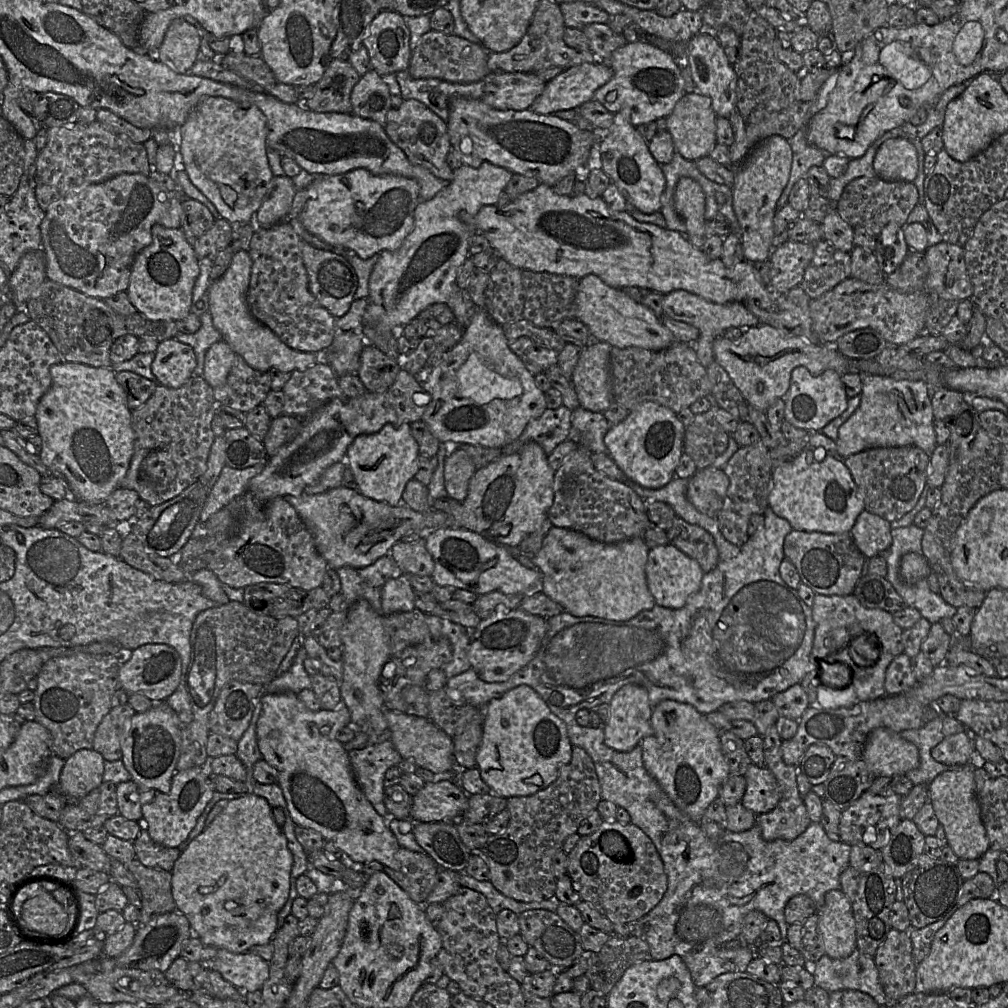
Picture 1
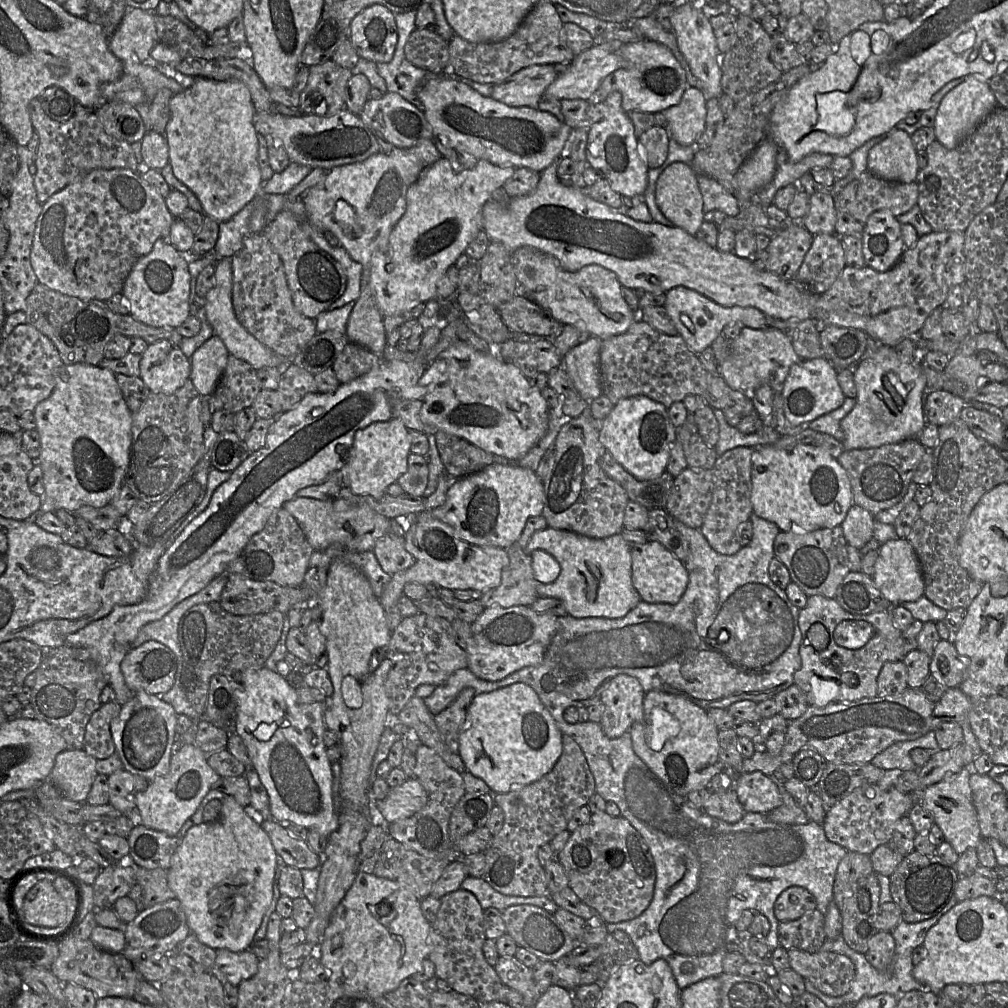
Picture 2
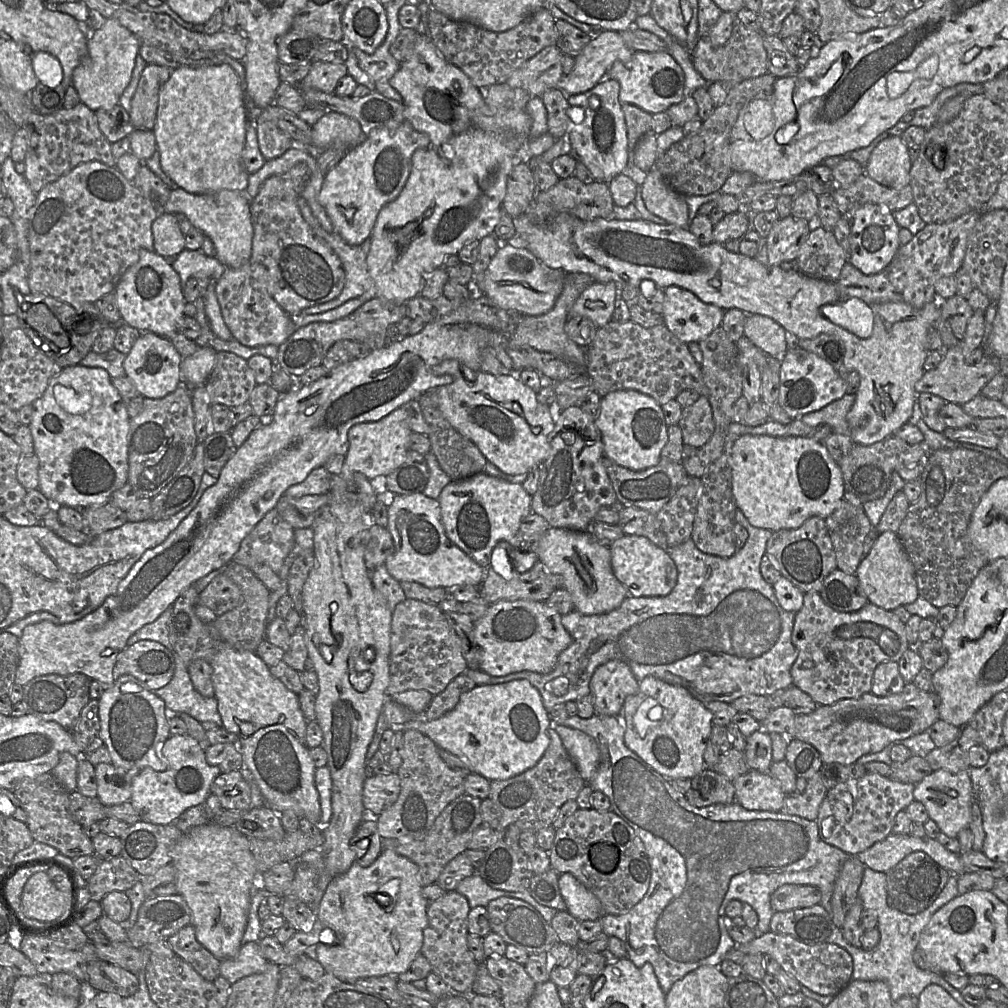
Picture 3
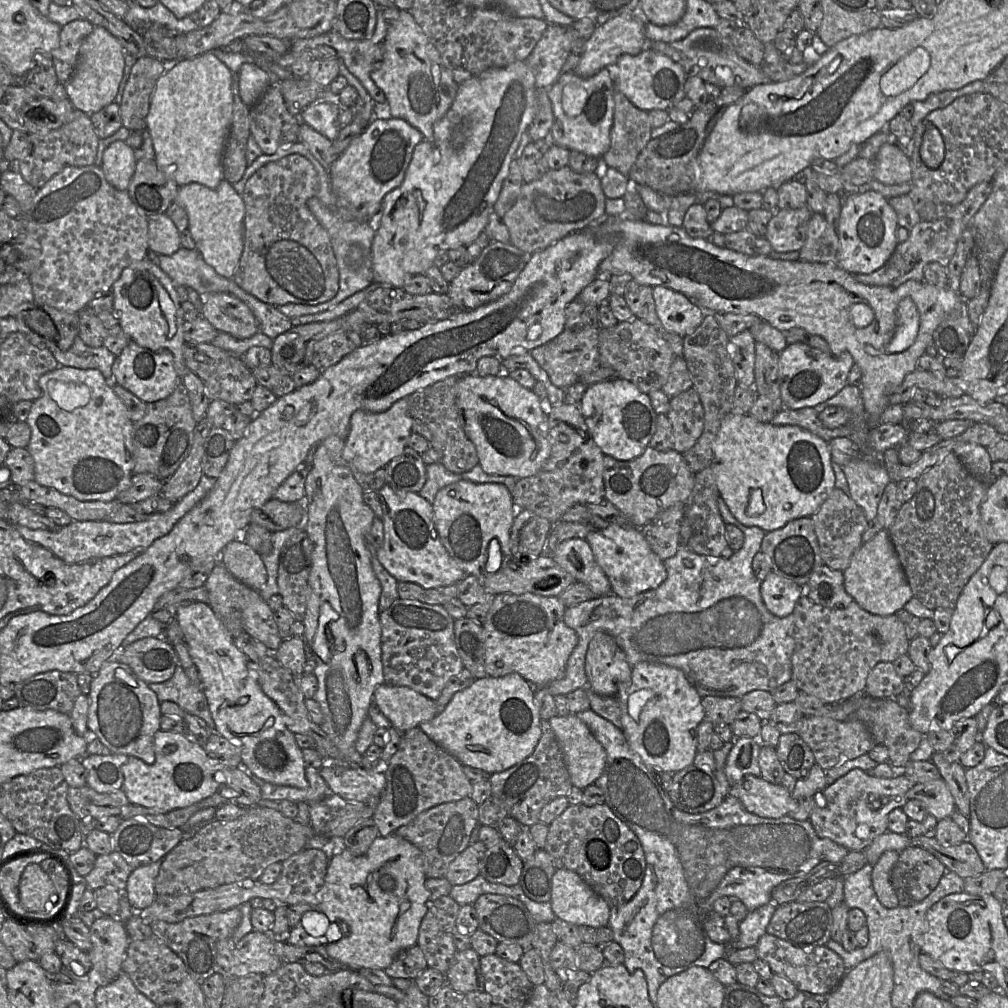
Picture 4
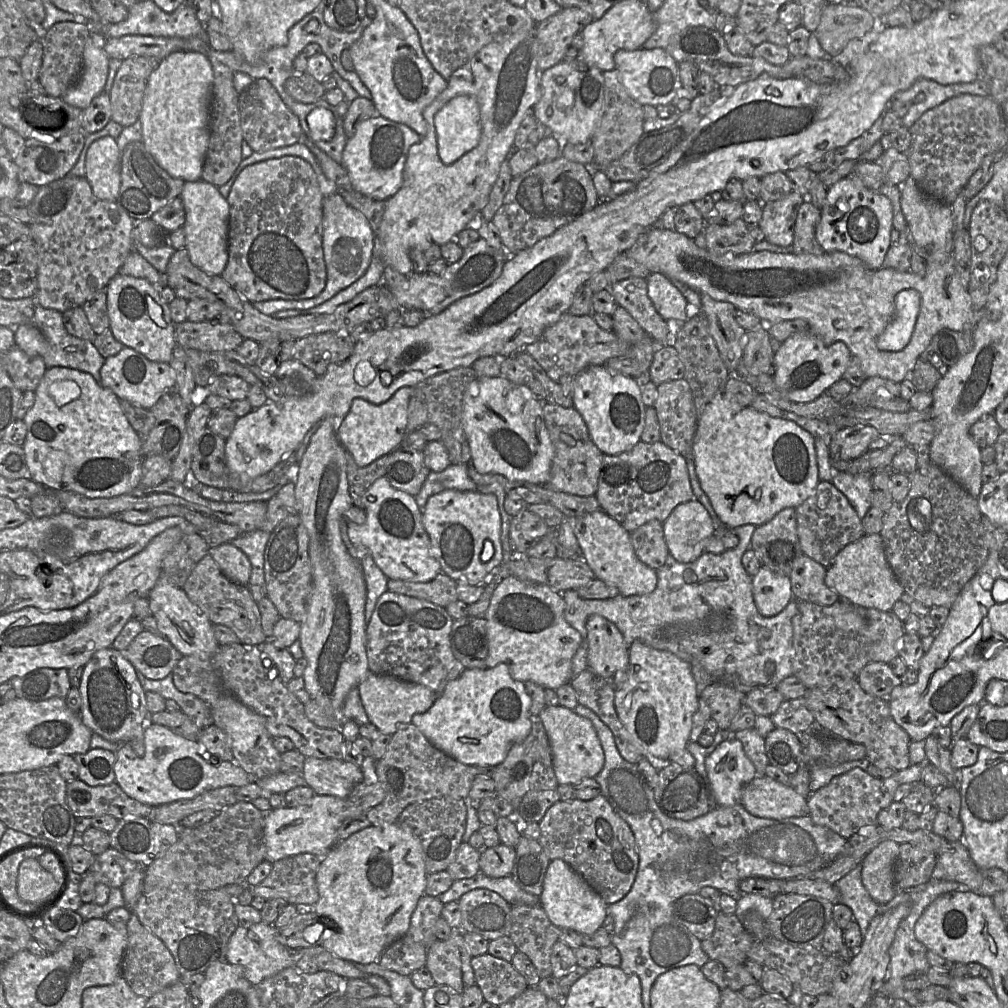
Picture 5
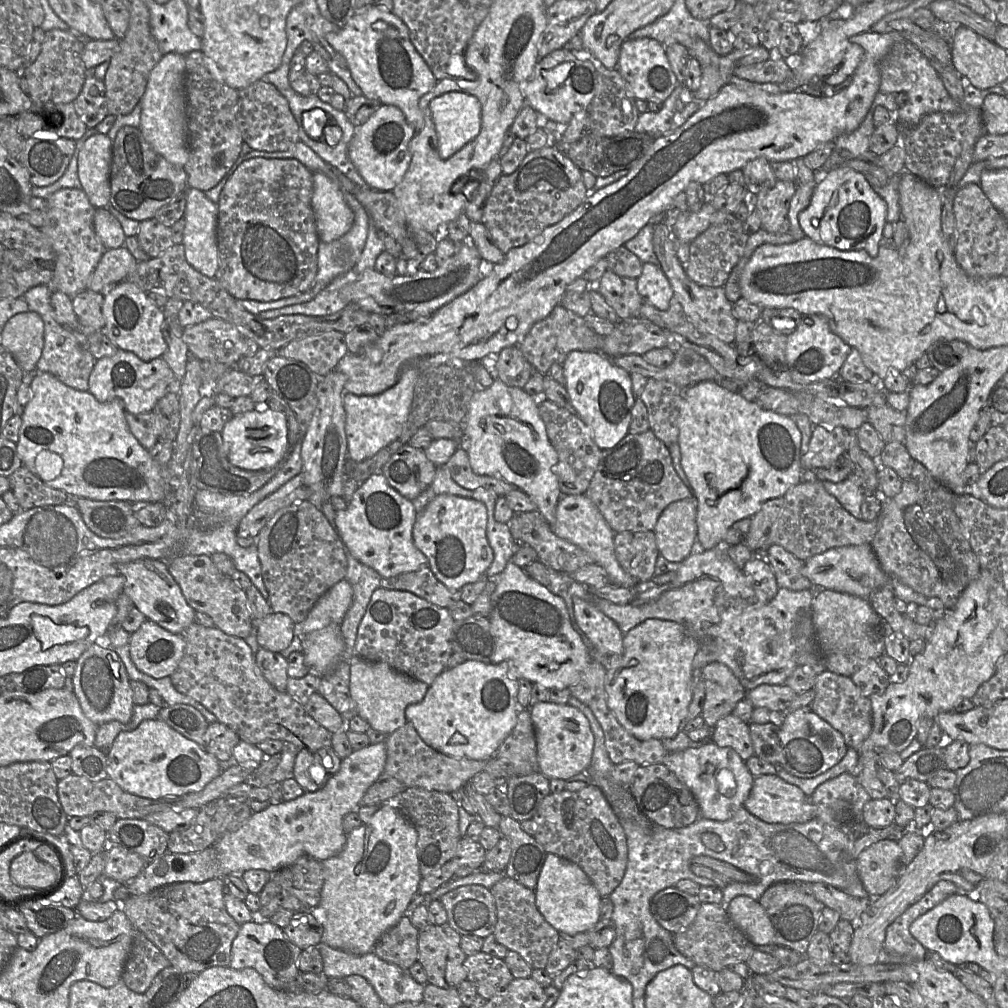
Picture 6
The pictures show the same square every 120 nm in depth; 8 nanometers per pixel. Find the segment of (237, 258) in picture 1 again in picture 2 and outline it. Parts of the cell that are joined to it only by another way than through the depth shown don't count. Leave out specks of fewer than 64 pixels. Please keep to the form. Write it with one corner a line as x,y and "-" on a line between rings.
225,257
217,262
215,270
215,283
204,298
204,306
207,320
213,327
214,334
221,338
229,354
249,363
255,370
268,367
284,368
285,365
289,363
292,364
289,358
277,354
268,347
264,346
240,324
233,308
232,289
232,260
229,257

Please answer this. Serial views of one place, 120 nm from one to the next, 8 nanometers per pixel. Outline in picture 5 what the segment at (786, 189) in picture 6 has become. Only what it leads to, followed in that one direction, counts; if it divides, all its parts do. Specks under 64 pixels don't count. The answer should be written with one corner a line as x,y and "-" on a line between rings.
792,191
785,197
762,203
763,215
759,223
765,239
778,246
790,246
795,237
795,222
804,197

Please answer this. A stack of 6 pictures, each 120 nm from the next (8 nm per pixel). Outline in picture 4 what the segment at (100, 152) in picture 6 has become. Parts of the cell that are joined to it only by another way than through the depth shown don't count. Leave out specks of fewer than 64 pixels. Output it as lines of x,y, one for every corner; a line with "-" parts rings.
124,141
111,143
104,151
101,169
117,190
127,191
136,168
134,150

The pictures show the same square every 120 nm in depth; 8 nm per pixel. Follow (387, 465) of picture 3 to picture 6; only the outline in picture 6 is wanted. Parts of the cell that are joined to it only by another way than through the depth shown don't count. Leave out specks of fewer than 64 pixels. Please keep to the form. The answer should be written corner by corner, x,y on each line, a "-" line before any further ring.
406,363
396,384
386,391
372,396
352,393
343,395
348,459
362,462
399,438
410,414
419,375
420,370
413,363

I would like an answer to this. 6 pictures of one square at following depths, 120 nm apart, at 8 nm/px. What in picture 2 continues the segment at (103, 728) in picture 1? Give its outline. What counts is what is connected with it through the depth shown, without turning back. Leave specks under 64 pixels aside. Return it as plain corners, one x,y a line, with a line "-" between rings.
108,702
92,714
86,725
83,750
95,759
103,760
116,752
110,723
121,711
118,702

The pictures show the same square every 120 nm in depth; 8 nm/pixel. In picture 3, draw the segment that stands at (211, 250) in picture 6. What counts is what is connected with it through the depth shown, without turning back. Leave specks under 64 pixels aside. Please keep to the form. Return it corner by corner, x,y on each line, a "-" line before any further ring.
183,189
172,190
164,213
181,213
194,228
202,231
215,248
215,258
226,268
236,269
249,262
252,251
253,225
250,217
250,197
246,190
221,190
216,194
191,194

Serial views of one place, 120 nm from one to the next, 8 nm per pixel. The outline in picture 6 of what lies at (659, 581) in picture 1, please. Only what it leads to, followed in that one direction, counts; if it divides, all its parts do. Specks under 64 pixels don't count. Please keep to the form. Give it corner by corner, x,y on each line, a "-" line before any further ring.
585,494
562,495
556,508
556,521
554,524
550,524
550,527
556,536
586,551
596,564
599,564
607,571
613,581
613,585
643,589
644,586
648,585
663,585
676,577
674,571
669,571
662,575
654,575
646,583
639,583
636,578
624,571
615,555
615,532
611,529
599,509

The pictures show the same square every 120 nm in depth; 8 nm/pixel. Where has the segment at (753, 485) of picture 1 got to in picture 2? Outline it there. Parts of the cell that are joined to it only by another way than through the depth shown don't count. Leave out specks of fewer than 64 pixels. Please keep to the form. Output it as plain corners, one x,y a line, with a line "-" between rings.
737,447
728,450
716,458
712,468
714,484
712,499
699,530
711,548
720,554
733,555
741,549
739,526
754,514
751,503
751,471
754,449

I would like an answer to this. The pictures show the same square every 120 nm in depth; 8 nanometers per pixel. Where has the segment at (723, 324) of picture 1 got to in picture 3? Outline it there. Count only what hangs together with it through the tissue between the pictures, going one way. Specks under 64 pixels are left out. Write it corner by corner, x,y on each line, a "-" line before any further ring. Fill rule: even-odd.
679,286
664,290
664,324
680,341
700,342
721,326
724,309
701,301
-
748,314
744,336
768,357
782,358
790,346
791,336
780,324
761,314

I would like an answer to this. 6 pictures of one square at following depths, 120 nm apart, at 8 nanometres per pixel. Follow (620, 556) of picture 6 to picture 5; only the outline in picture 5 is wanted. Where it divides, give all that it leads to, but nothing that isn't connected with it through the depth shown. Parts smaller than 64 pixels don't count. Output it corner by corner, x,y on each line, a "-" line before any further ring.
651,520
630,533
635,554
641,562
657,570
666,560
669,550
664,538
663,522

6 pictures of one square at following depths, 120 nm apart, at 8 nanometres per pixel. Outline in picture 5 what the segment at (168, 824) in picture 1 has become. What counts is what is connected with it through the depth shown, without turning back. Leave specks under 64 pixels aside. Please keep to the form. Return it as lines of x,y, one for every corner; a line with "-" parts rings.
146,724
146,728
144,729
143,733
143,740
144,740
144,747
145,747
145,752
142,757
138,757
133,749
131,748
131,745
129,743
121,743
120,748
116,752
116,761
114,764
114,773
115,773
115,783
117,783
120,788
131,798
144,803
149,806
160,806
180,800
189,800
192,799
199,794
203,793
204,791
208,791
210,789
215,789
219,787
224,787
224,786
235,786
235,787
240,787
244,786
250,783
254,783
257,779
259,779
256,776
253,776
246,771
244,771
240,766
238,766
234,761
233,762
217,762
217,763
211,763
210,762
210,754
208,752
205,752
202,750
201,745
199,742
195,741
190,741
187,740
179,735
176,735
174,732
172,732
169,728
165,726
161,726
158,724

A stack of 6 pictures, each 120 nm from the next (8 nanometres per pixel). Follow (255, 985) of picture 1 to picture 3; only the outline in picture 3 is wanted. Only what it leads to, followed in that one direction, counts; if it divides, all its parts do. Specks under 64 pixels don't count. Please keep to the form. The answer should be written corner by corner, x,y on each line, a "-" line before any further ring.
247,942
234,958
221,961
220,976
233,984
244,977
264,972
268,963
260,953
258,942

